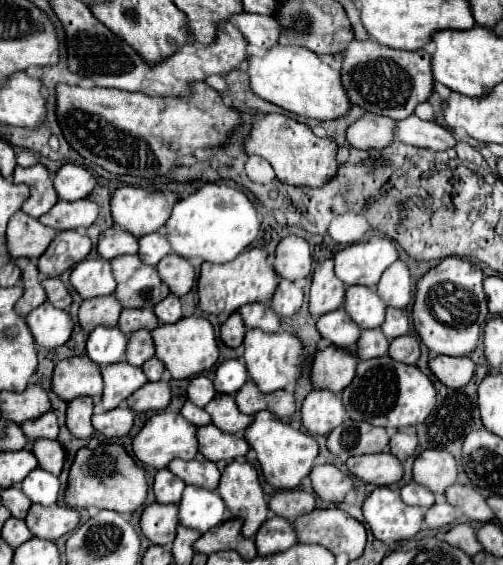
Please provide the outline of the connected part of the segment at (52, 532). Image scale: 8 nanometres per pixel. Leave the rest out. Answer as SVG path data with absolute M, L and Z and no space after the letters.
M33 504L25 518L29 530L37 538L57 540L69 532L73 532L79 524L79 512L69 506L41 506Z

